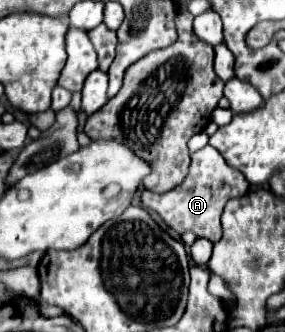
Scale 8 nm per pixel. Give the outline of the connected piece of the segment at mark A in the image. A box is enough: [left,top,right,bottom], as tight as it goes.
[142,145,250,243]

